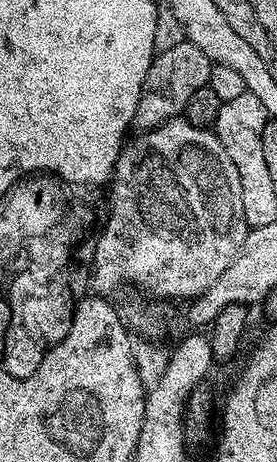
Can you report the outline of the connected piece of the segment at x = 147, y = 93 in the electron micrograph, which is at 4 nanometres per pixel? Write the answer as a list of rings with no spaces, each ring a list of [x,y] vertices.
[[[184,41],[181,45],[173,45],[173,49],[158,52],[149,65],[149,73],[145,73],[145,85],[141,89],[141,101],[137,105],[134,126],[140,132],[151,131],[154,127],[162,127],[171,119],[182,116],[185,105],[189,105],[189,97],[197,93],[197,89],[208,86],[211,82],[212,62],[197,45]]]

